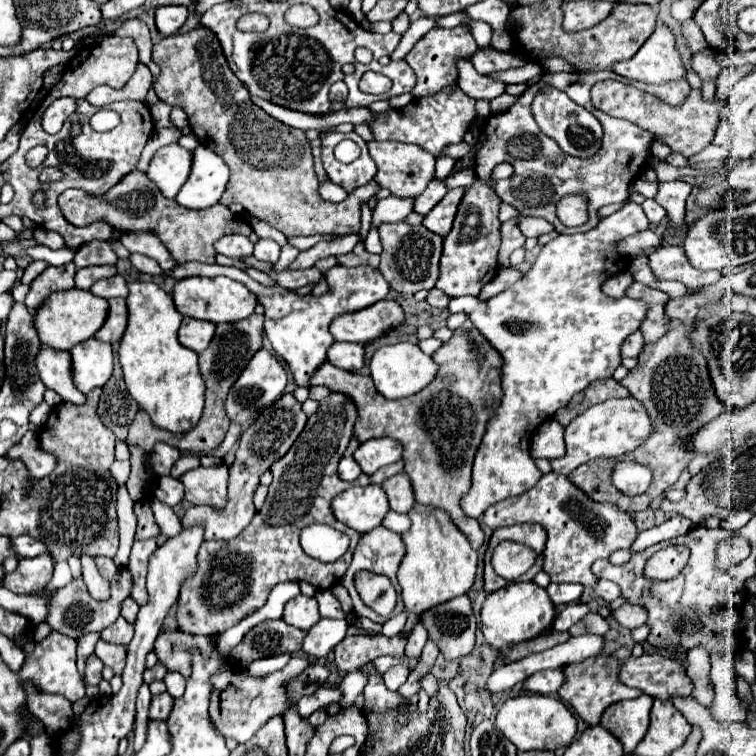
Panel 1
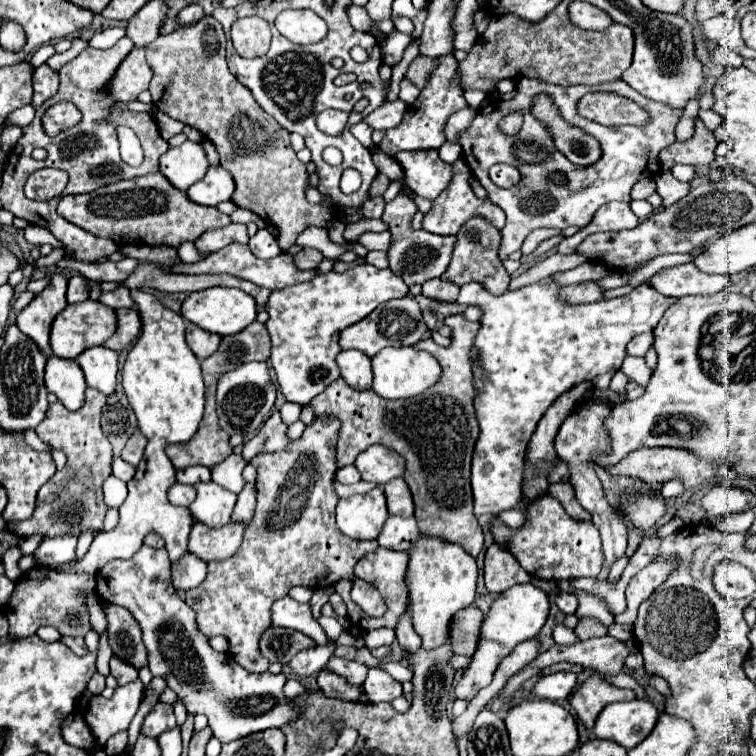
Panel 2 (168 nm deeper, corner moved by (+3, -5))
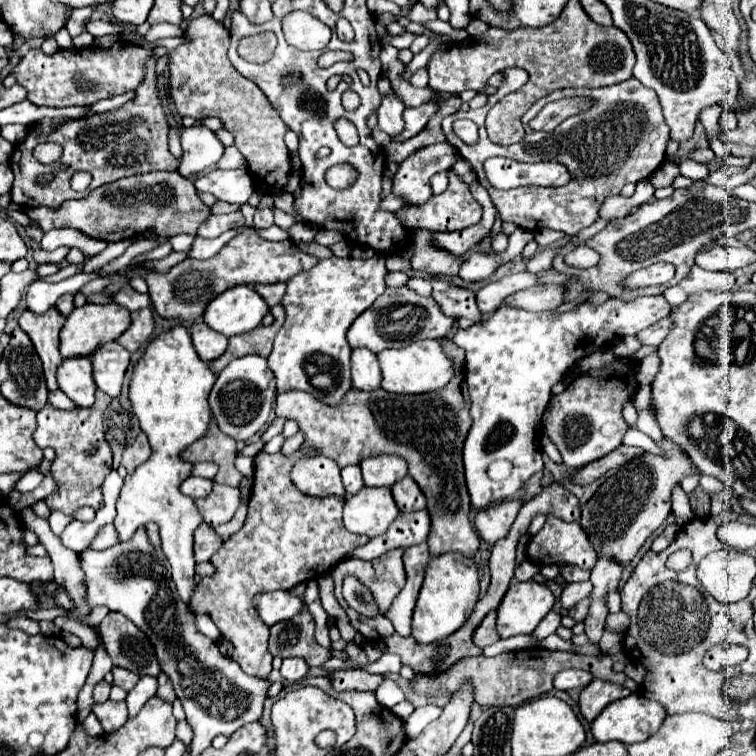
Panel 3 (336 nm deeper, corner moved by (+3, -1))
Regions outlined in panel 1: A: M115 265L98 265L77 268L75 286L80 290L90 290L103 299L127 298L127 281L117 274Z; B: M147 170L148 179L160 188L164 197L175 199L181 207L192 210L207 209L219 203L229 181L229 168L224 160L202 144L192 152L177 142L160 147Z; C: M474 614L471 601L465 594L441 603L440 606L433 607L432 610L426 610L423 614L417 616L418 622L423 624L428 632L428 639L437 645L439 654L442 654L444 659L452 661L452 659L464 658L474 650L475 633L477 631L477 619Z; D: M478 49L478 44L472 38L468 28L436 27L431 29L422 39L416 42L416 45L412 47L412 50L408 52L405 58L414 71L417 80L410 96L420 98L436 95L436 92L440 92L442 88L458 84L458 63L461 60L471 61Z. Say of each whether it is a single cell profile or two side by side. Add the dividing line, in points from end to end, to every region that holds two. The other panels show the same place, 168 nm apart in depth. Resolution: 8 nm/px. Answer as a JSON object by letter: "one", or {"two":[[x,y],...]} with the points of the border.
{"A":{"two":[[116,274],[96,280],[89,289]]},"B":{"two":[[192,152],[189,174],[175,194],[175,198]]},"C":"one","D":"one"}

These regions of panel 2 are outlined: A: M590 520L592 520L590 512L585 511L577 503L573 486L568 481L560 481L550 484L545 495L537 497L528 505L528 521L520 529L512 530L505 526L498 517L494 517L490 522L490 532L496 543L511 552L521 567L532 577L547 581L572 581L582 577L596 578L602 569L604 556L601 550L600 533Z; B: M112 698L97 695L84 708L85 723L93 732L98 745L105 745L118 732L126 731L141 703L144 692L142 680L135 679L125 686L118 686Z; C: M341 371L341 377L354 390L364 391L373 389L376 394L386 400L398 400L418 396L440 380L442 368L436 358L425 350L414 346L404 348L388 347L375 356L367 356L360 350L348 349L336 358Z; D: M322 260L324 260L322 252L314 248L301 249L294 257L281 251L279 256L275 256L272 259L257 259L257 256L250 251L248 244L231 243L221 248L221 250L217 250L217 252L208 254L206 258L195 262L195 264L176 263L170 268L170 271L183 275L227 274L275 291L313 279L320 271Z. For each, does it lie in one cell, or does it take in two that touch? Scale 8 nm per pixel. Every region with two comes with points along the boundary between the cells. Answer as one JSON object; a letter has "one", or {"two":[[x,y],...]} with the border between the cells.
{"A":{"two":[[546,493],[553,497],[574,519],[589,521]]},"B":"one","C":{"two":[[372,357],[372,373],[372,388]]},"D":{"two":[[294,257],[294,263],[301,269],[318,269]]}}

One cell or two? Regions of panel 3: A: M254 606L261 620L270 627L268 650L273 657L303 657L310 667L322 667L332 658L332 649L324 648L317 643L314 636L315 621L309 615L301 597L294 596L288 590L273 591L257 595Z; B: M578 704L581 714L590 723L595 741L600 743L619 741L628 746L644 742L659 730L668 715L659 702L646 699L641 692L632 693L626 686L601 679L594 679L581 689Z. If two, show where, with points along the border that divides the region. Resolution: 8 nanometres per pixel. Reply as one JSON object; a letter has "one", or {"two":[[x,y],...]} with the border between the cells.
{"A":{"two":[[304,607],[291,618],[277,621],[270,627]]},"B":{"two":[[632,693],[611,701],[590,723]]}}

